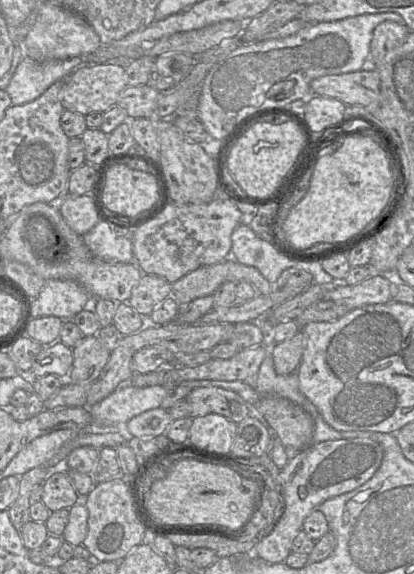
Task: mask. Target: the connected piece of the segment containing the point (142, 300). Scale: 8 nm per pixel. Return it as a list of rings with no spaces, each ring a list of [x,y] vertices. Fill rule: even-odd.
[[[144,274],[132,290],[128,303],[142,316],[149,317],[152,311],[172,295],[172,284],[164,277]]]

